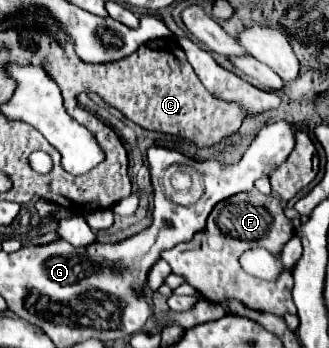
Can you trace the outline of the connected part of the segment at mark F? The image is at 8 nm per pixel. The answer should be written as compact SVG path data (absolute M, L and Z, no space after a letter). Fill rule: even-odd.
M258 190L242 192L238 196L228 198L226 202L218 202L208 216L206 228L202 232L196 232L194 240L164 250L160 258L164 258L170 264L172 272L182 276L208 302L222 304L226 300L238 300L246 308L270 312L276 316L296 314L292 302L294 280L290 272L284 272L276 282L266 282L248 276L246 272L242 272L242 268L238 268L238 258L246 248L264 246L276 254L282 250L290 236L292 222L286 218L280 200L276 200L274 196L264 196Z

